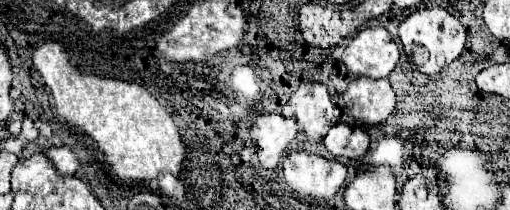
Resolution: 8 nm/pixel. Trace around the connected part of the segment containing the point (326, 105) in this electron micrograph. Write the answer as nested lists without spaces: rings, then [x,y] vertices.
[[[317,82],[301,84],[283,106],[283,114],[297,118],[311,144],[319,144],[331,126],[354,121],[343,108],[332,102],[327,86]]]

